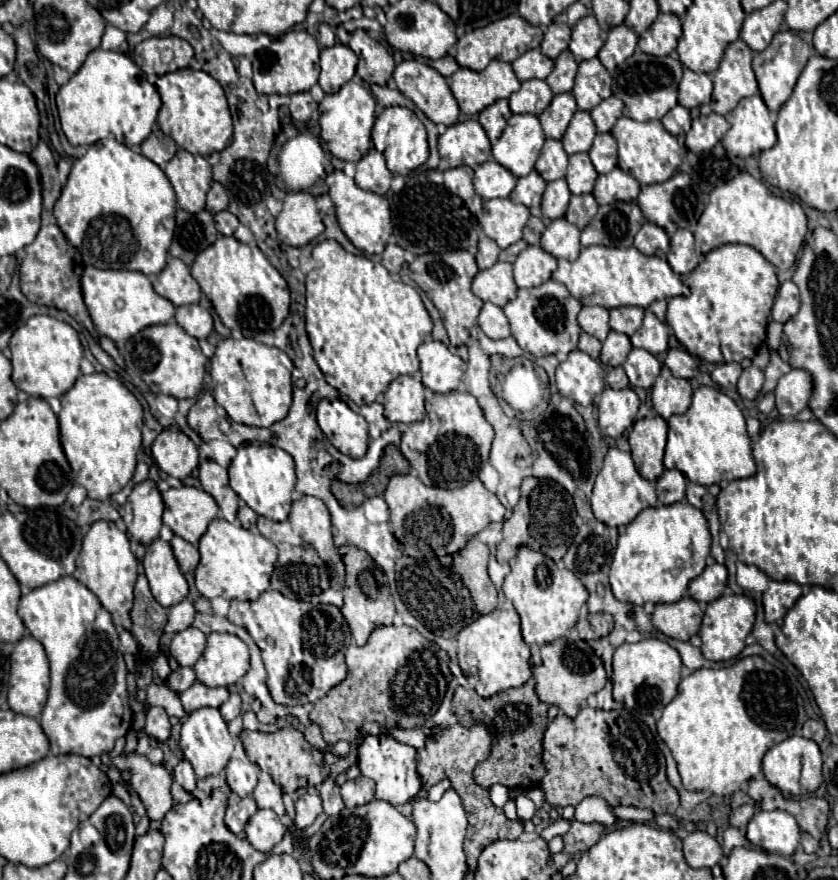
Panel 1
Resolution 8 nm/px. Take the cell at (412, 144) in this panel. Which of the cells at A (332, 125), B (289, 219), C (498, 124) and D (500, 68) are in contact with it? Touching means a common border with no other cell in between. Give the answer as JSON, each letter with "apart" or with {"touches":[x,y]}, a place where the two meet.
{"A":{"touches":[371,131]},"B":"apart","C":"apart","D":"apart"}

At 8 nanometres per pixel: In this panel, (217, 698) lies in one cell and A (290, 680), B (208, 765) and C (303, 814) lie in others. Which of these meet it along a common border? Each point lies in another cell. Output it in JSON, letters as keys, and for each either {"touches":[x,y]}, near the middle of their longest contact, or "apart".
{"A":"apart","B":{"touches":[203,707]},"C":"apart"}

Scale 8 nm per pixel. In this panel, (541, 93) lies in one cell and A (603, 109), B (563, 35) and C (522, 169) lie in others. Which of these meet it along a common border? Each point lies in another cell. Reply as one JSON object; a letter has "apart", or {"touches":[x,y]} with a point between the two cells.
{"A":"apart","B":"apart","C":{"touches":[526,113]}}

